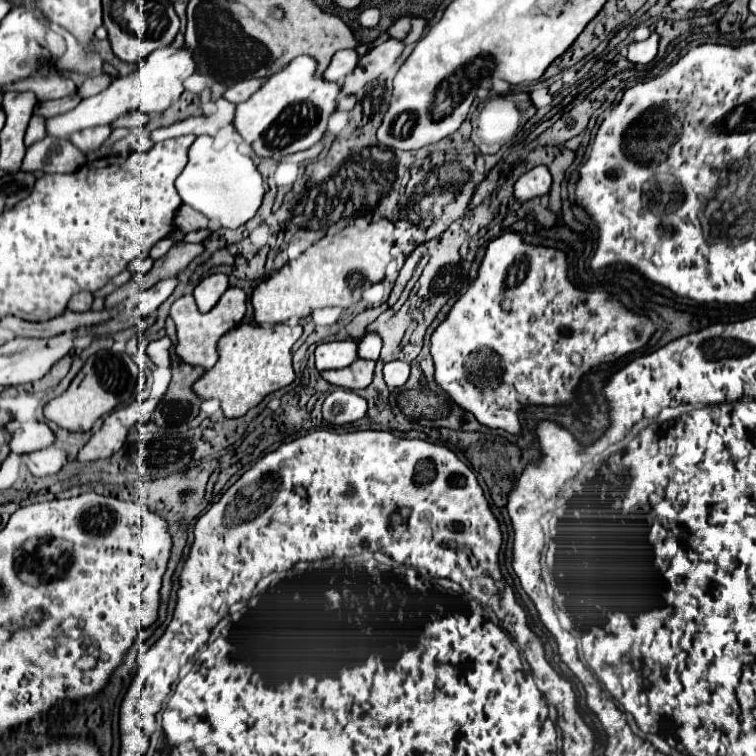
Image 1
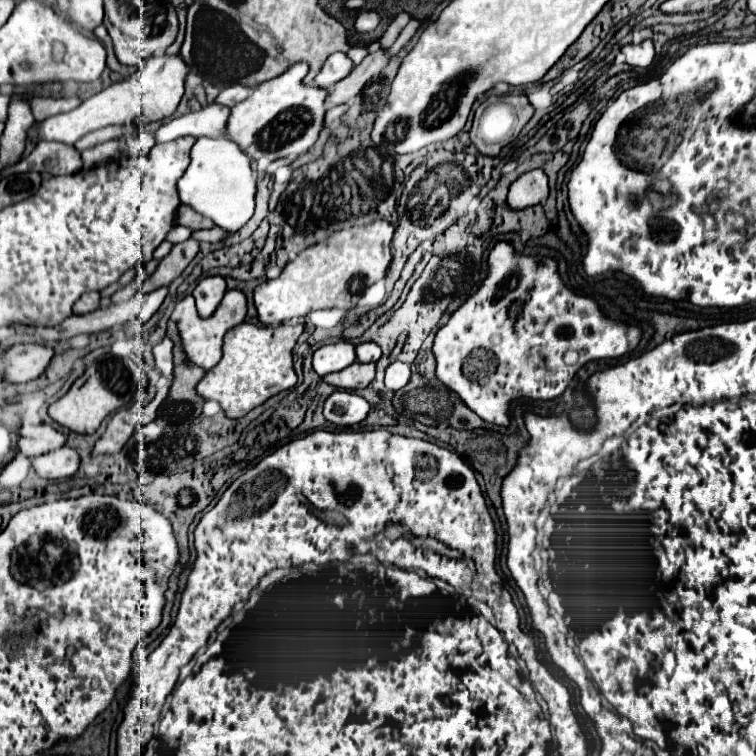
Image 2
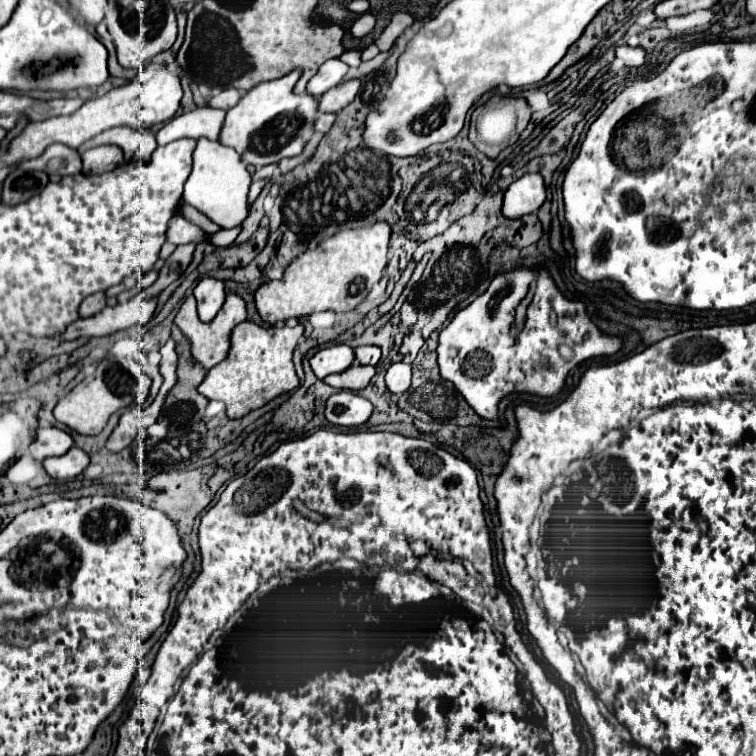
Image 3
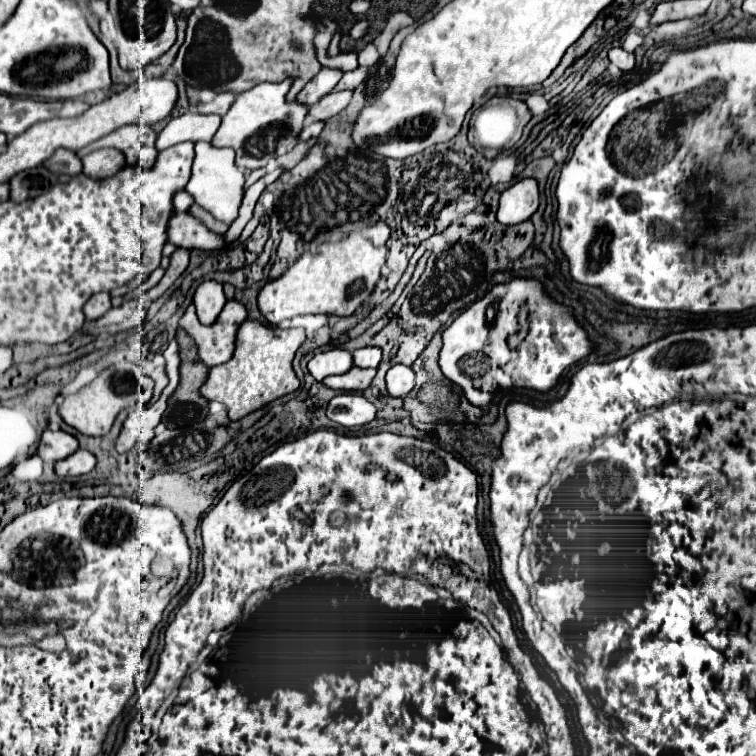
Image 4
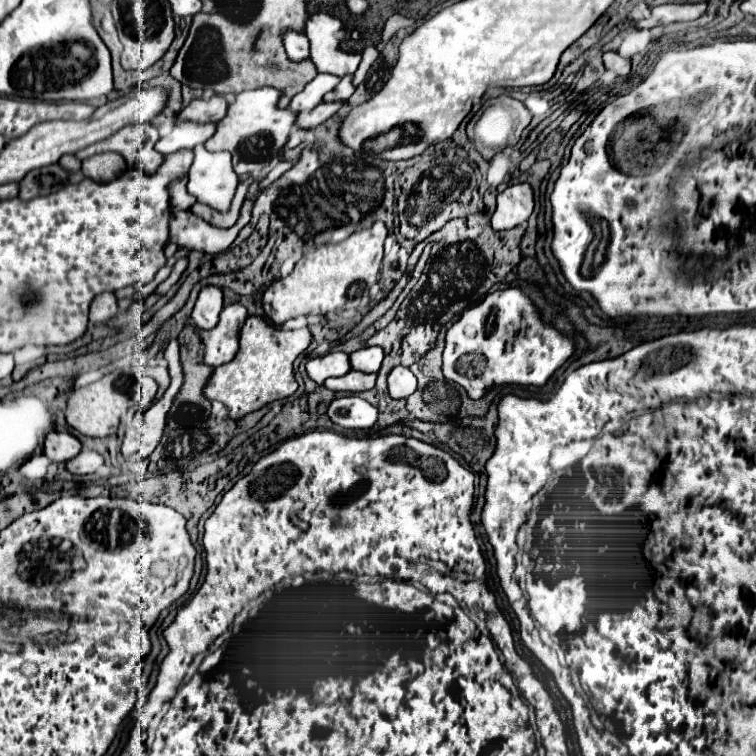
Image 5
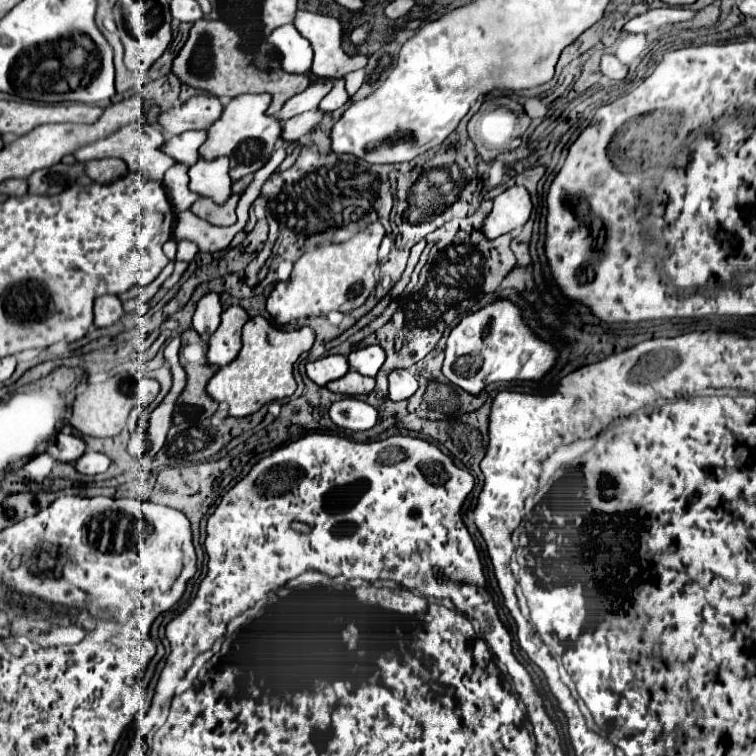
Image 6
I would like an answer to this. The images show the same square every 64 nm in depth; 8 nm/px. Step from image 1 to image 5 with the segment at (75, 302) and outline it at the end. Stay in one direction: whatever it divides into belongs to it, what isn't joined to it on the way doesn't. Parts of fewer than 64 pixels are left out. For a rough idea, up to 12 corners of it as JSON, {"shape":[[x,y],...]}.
{"shape":[[102,292],[90,304],[90,322],[118,314],[116,296]]}

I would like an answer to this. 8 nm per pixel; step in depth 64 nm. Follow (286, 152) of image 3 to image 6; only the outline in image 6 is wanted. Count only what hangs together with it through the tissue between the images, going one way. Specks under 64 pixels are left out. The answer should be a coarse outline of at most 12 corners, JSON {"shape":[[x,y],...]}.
{"shape":[[268,92],[226,104],[200,154],[228,156],[232,180],[260,170],[284,122]]}

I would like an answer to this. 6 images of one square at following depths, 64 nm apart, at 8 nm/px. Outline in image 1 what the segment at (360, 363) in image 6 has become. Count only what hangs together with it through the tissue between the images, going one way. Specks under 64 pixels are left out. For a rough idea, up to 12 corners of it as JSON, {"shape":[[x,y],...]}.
{"shape":[[366,332],[358,344],[358,356],[378,360],[382,338]]}

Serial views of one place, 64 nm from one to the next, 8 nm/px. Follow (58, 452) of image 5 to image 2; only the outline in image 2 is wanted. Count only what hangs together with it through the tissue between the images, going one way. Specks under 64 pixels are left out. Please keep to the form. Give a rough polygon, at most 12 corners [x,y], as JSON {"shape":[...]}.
{"shape":[[48,424],[18,430],[18,454],[62,448],[64,434]]}

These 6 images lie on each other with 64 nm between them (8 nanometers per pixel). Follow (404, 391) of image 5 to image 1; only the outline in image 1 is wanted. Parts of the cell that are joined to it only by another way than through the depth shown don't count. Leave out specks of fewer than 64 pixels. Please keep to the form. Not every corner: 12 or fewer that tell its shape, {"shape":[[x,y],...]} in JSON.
{"shape":[[402,360],[384,364],[388,388],[406,384],[410,366]]}

